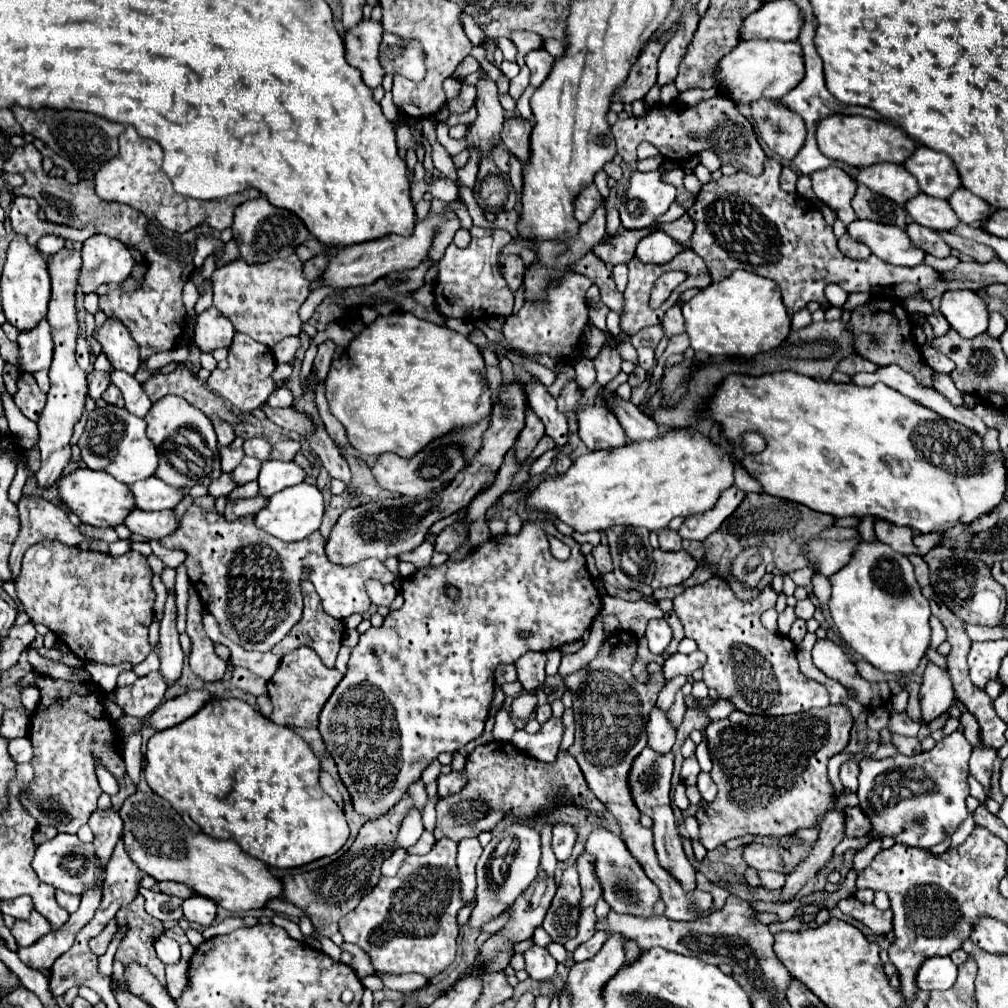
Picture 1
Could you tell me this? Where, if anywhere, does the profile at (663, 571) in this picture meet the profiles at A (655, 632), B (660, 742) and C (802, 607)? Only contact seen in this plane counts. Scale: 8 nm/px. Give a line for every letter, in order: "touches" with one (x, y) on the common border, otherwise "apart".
A: apart
B: apart
C: apart

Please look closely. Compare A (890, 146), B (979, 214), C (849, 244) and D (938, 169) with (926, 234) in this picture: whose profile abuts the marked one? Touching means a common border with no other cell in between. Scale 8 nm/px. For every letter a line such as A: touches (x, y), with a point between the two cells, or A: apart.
A: apart
B: apart
C: apart
D: apart

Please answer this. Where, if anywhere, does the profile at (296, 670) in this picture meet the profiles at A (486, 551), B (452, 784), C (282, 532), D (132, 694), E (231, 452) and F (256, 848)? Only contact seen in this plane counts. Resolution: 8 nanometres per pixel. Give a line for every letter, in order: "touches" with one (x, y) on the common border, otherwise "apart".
A: touches (326, 701)
B: apart
C: apart
D: apart
E: apart
F: touches (279, 724)

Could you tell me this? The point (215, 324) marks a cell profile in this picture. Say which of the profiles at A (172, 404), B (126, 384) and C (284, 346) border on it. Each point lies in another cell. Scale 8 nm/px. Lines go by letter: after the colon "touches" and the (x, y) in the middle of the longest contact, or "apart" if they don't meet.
A: apart
B: apart
C: apart

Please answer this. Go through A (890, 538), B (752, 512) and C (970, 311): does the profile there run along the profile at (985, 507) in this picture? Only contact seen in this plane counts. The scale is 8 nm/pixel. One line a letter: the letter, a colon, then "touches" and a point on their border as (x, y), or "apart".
A: touches (896, 524)
B: touches (801, 504)
C: apart

